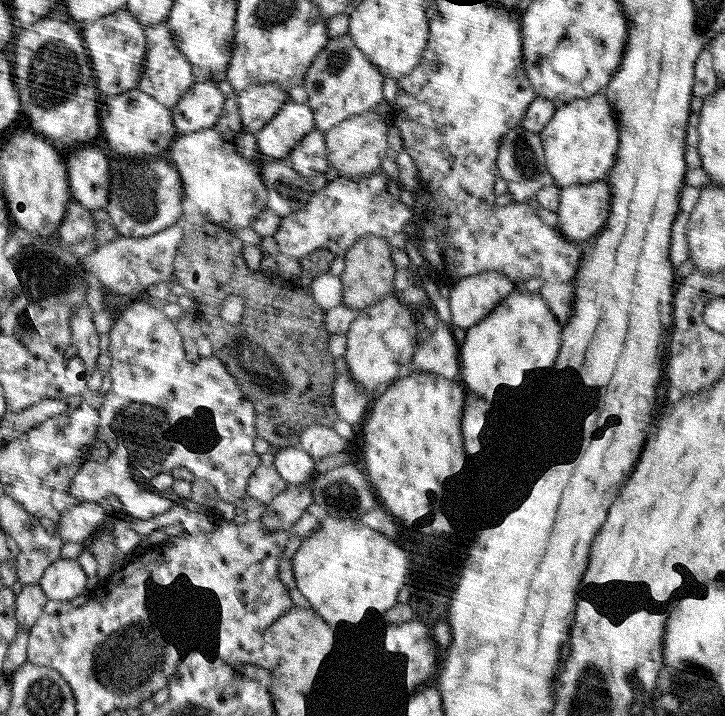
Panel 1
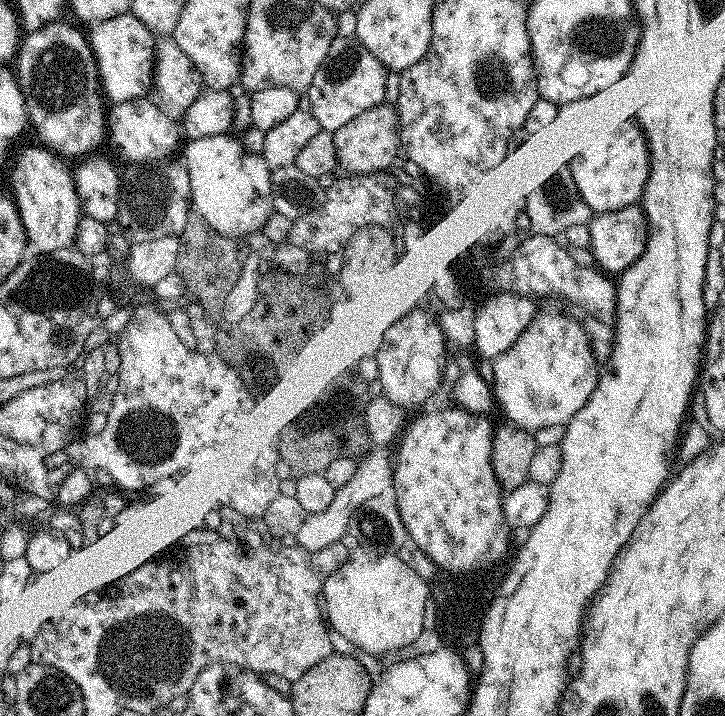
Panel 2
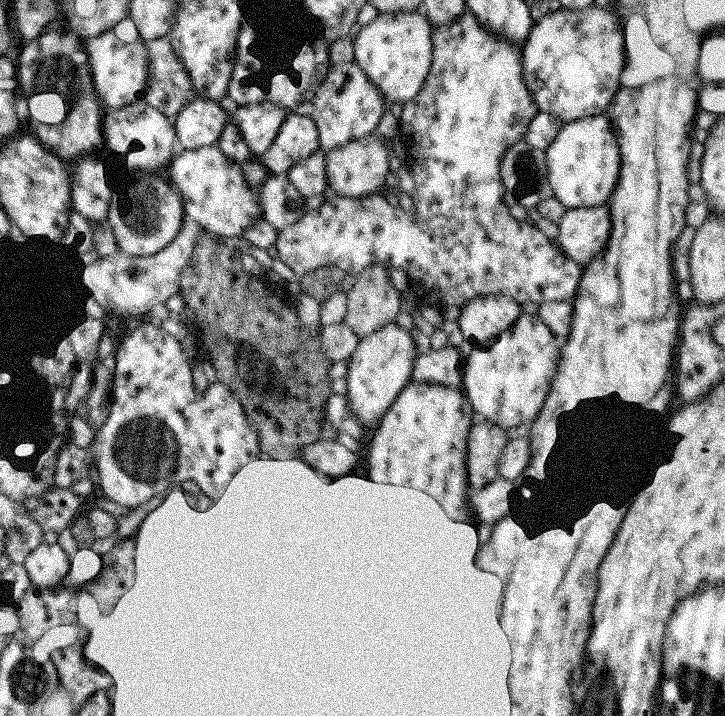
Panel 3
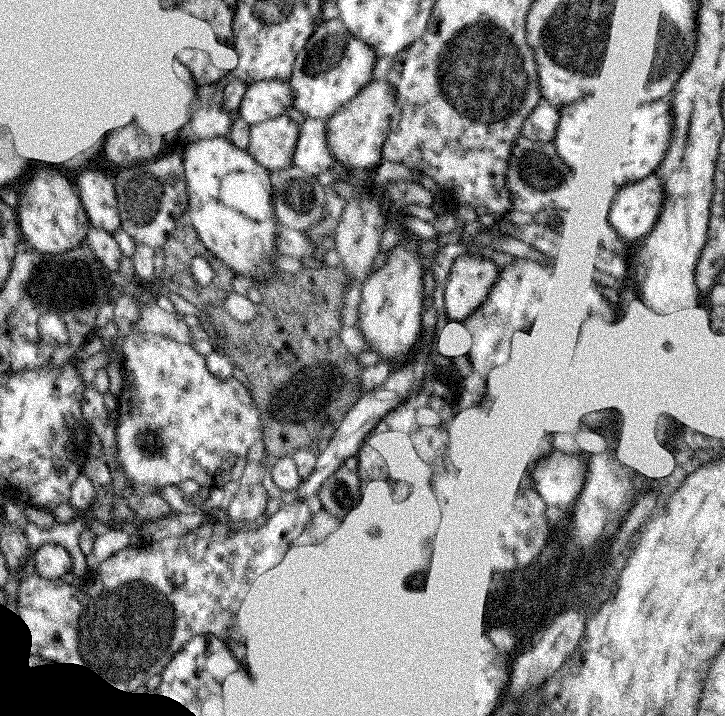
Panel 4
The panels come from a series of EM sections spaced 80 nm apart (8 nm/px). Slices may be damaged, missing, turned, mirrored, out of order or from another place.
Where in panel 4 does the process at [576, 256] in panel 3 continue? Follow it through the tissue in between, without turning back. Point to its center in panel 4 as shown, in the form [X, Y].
[635, 211]

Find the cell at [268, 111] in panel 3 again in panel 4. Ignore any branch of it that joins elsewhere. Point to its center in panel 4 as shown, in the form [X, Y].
[265, 100]

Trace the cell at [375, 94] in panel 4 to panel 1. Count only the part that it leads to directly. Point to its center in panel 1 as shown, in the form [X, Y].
[356, 147]

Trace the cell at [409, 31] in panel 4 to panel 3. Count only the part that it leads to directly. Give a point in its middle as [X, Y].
[395, 51]

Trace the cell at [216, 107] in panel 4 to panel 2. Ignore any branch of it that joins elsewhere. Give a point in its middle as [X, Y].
[211, 115]

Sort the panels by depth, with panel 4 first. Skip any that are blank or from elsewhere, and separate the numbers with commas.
4, 2, 1, 3

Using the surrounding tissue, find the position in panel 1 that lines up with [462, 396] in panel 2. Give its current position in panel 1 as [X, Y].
[438, 364]

